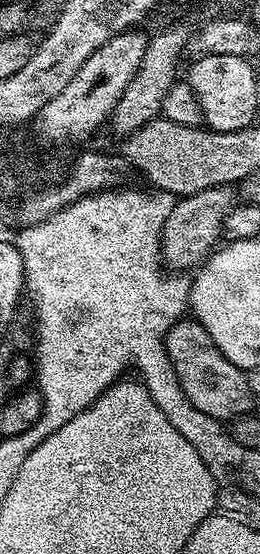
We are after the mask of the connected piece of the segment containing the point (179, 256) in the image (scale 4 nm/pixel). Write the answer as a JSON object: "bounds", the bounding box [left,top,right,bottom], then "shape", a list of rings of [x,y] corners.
{"bounds":[161,186,237,272],"shape":[[[231,186],[205,188],[196,194],[182,195],[176,201],[161,236],[164,263],[172,271],[187,272],[207,261],[209,255],[220,245],[223,238],[225,216],[236,205],[237,194]]]}

